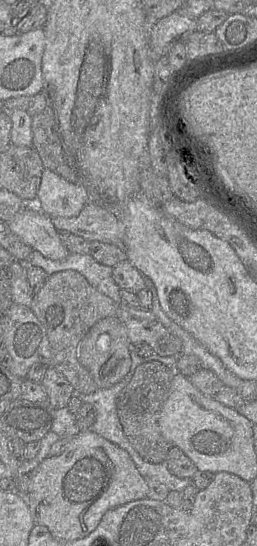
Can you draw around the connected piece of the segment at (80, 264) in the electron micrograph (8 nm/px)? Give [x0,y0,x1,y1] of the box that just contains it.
[29,250,121,304]

